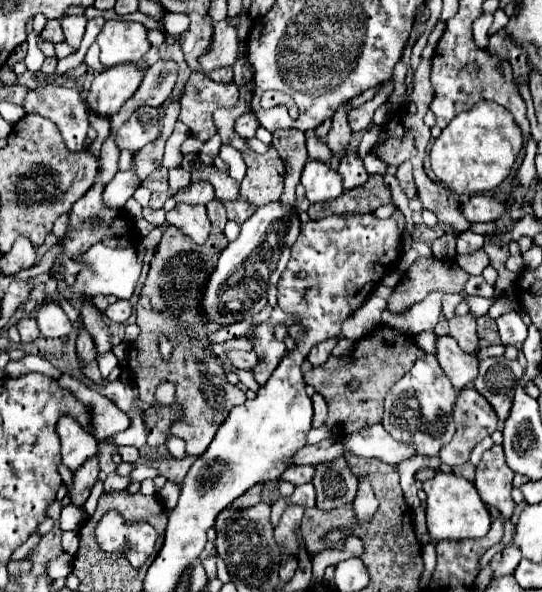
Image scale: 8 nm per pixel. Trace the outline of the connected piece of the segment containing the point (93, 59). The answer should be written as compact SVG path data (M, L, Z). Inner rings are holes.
M93 43L93 45L89 47L89 51L87 51L87 55L85 55L85 63L87 63L87 67L91 67L91 69L95 69L95 71L103 71L103 69L105 69L103 63L99 61L99 45L97 45L97 43Z

